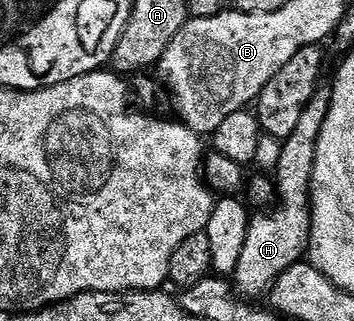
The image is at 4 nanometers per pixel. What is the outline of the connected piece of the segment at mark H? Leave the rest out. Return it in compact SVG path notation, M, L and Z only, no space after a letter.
M322 85L314 93L314 97L310 97L310 105L306 105L306 109L302 109L302 117L298 121L298 125L294 128L294 133L290 133L290 137L286 137L282 141L282 154L278 156L278 165L274 172L274 180L276 184L276 205L274 209L257 210L255 214L249 218L248 228L246 229L246 242L242 244L242 254L238 257L238 269L234 276L234 287L241 296L247 297L249 300L259 300L259 295L267 296L272 290L272 286L276 284L278 279L282 277L282 273L286 273L286 269L290 269L294 264L301 262L308 254L308 242L310 241L310 229L312 228L312 174L314 173L314 153L318 149L318 133L322 133L322 125L326 122L326 113L330 113L330 101L332 100L331 86Z

